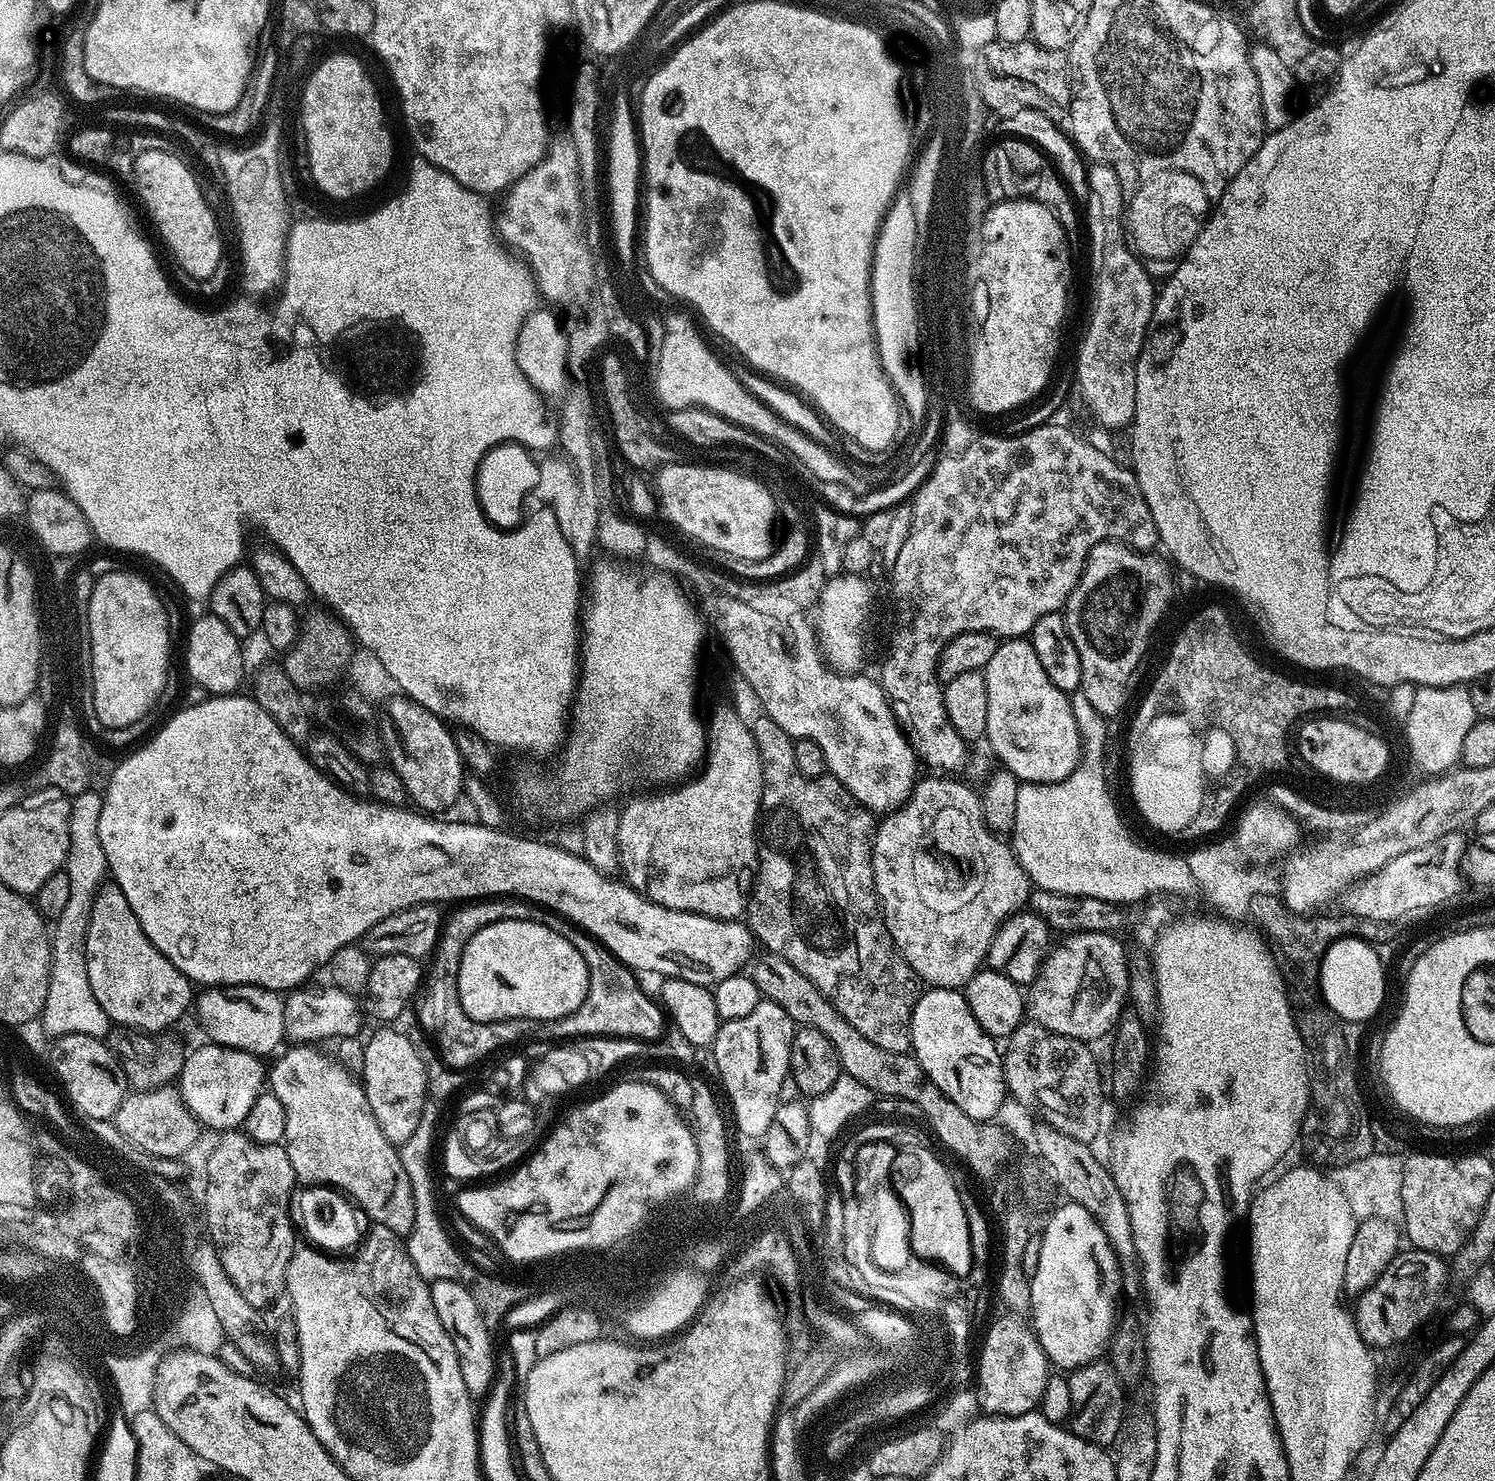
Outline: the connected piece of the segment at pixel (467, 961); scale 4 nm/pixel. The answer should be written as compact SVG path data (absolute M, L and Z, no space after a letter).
M499 920L474 934L458 966L462 1010L478 1022L557 1020L570 1015L588 993L588 967L562 934L529 920Z

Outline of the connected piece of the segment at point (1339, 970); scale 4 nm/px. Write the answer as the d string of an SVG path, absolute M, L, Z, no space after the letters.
M1360 937L1334 941L1320 963L1320 993L1325 1007L1348 1022L1364 1022L1376 1015L1386 996L1386 974L1379 952Z

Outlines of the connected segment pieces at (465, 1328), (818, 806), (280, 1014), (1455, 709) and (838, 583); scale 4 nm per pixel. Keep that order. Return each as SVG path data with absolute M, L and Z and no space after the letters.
M459 1279L433 1280L430 1284L430 1298L434 1298L434 1310L438 1319L454 1342L454 1350L458 1354L458 1367L462 1369L462 1382L466 1382L466 1390L473 1398L484 1398L492 1387L493 1377L497 1374L497 1357L492 1352L493 1333L482 1322L482 1314L478 1314L478 1305L470 1295L468 1285Z
M763 714L757 715L755 721L751 721L750 727L754 734L754 742L758 746L758 754L762 758L764 767L764 793L760 799L760 814L758 817L758 867L756 879L752 885L752 891L748 897L746 909L746 923L752 929L752 935L757 941L765 944L767 951L774 956L781 956L794 970L798 970L836 1008L837 1014L846 1018L862 1038L870 1038L874 1046L882 1046L882 1050L891 1052L908 1052L912 1047L912 1011L916 1005L918 995L918 977L916 971L909 966L897 950L896 943L890 938L890 934L884 925L884 915L880 913L880 901L876 898L874 886L874 874L872 873L872 838L874 835L874 816L868 809L862 807L858 801L838 782L831 774L822 776L803 776L794 762L794 738L774 722L774 718Z
M253 984L208 986L201 992L204 993L195 997L194 1012L200 1015L200 1022L208 1031L207 1039L211 1043L237 1048L261 1058L271 1057L281 1047L280 1040L285 1039L285 1001L281 993Z
M1463 685L1450 687L1417 687L1414 696L1414 710L1410 718L1410 740L1412 750L1422 766L1428 770L1440 770L1448 764L1460 761L1463 739L1478 718L1468 688Z
M839 574L829 579L820 595L818 641L823 655L830 658L831 667L836 670L859 669L856 667L864 656L864 619L868 616L868 603L872 600L872 592L866 581L864 576Z

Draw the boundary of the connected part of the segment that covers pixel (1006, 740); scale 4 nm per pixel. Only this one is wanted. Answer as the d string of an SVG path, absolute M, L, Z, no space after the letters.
M1008 638L1003 642L997 643L994 650L994 658L983 668L984 681L986 682L986 744L992 747L994 755L1000 759L999 763L1003 767L1009 768L1016 775L1017 780L1025 784L1057 784L1076 769L1080 763L1080 754L1082 747L1080 745L1080 726L1077 713L1072 711L1072 702L1069 693L1058 690L1054 682L1046 675L1046 670L1042 670L1042 662L1038 662L1038 654L1034 654L1034 646L1031 639L1028 638Z

